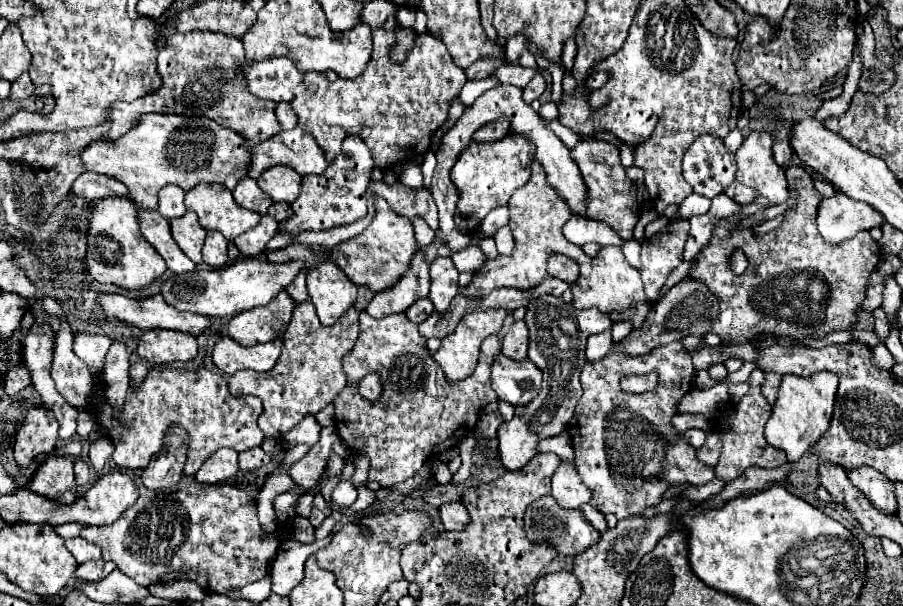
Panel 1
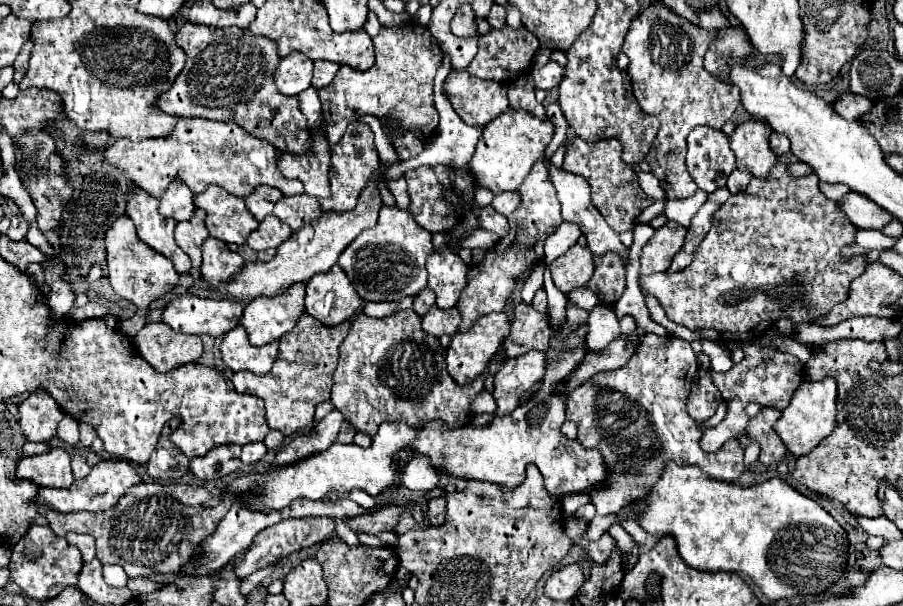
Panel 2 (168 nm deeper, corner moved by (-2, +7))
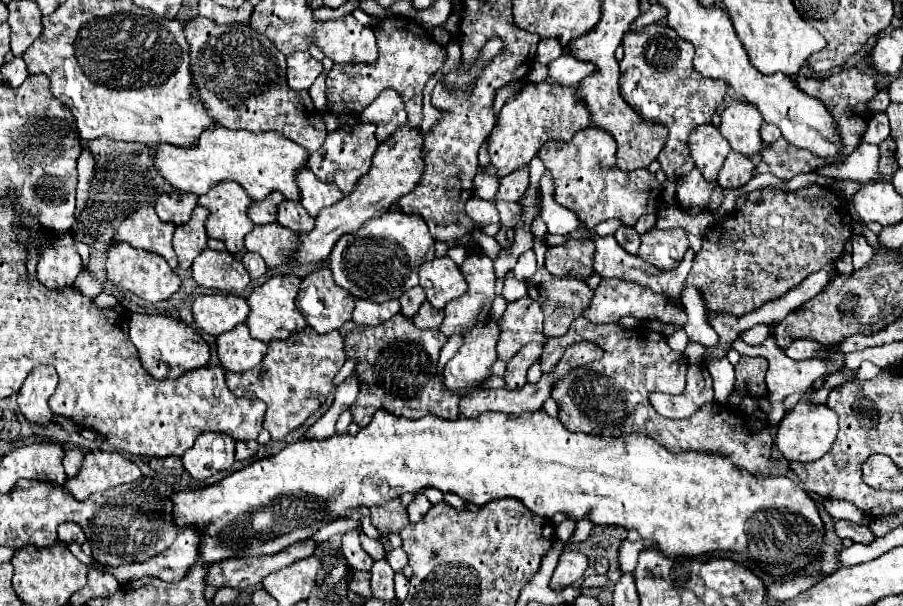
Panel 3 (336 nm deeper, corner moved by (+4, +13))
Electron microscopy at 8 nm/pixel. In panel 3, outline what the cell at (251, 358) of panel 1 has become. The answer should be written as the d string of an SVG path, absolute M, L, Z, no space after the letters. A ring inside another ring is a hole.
M238 324L234 330L216 338L218 358L228 372L246 372L262 362L266 356L266 344L254 340L246 324Z

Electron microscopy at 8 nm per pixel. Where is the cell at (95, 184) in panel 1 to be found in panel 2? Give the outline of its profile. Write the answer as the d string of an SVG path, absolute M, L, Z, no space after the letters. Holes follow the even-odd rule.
M134 188L126 204L126 214L132 218L140 240L170 258L174 262L176 272L182 274L192 268L188 254L182 252L182 248L174 240L176 220L164 218L158 212L158 200L154 196L146 194L140 188Z

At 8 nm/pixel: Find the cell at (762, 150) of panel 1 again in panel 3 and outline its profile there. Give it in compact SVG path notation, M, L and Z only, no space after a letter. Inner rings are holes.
M732 102L722 112L720 132L730 142L734 152L754 156L762 148L760 126L760 112L748 102Z

